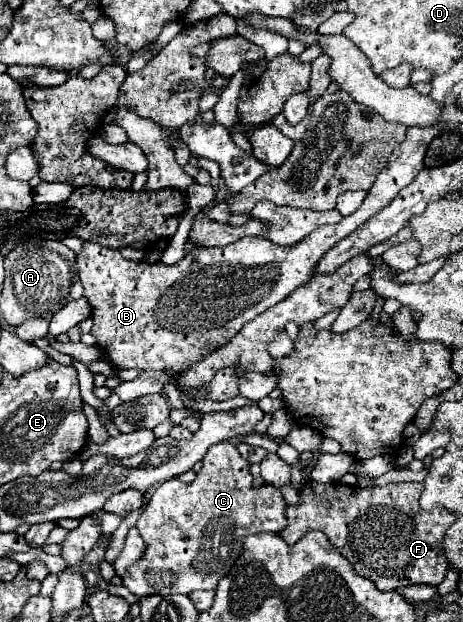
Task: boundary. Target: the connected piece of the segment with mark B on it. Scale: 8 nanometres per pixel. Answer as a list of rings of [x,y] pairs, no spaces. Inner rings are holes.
[[[407,128],[405,142],[397,150],[393,150],[393,154],[389,156],[385,170],[381,170],[381,174],[377,176],[361,208],[357,208],[349,216],[343,216],[339,224],[327,224],[327,226],[315,228],[307,238],[303,238],[301,242],[293,246],[277,246],[269,242],[267,238],[249,236],[249,238],[241,238],[227,246],[195,248],[177,264],[165,266],[163,262],[129,262],[127,258],[119,254],[119,250],[111,250],[99,244],[85,242],[85,248],[79,254],[77,264],[79,264],[79,278],[85,288],[85,300],[91,306],[91,320],[93,320],[91,334],[99,342],[105,356],[119,370],[129,370],[129,368],[169,370],[173,384],[179,386],[179,378],[193,364],[213,354],[213,350],[227,346],[233,340],[233,336],[249,320],[253,320],[267,308],[275,306],[277,302],[285,300],[299,286],[305,286],[313,278],[313,270],[317,268],[319,260],[327,254],[327,250],[331,250],[337,242],[341,242],[345,236],[357,230],[365,220],[381,212],[397,196],[401,188],[409,186],[413,178],[423,170],[425,150],[437,134],[439,134],[437,128],[435,130],[433,128]]]

